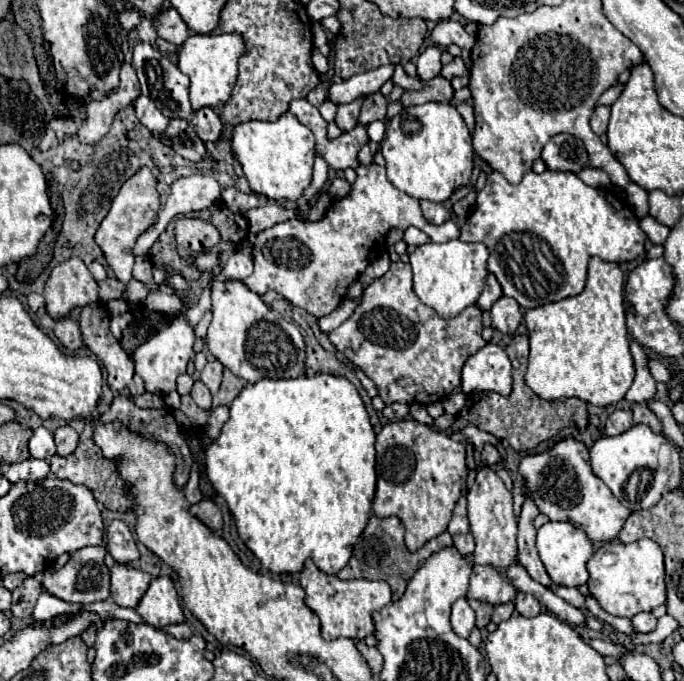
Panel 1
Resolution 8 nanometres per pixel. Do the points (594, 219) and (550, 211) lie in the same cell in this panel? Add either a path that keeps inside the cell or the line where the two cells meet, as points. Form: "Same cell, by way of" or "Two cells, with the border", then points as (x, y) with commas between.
Same cell, by way of (573, 207)

